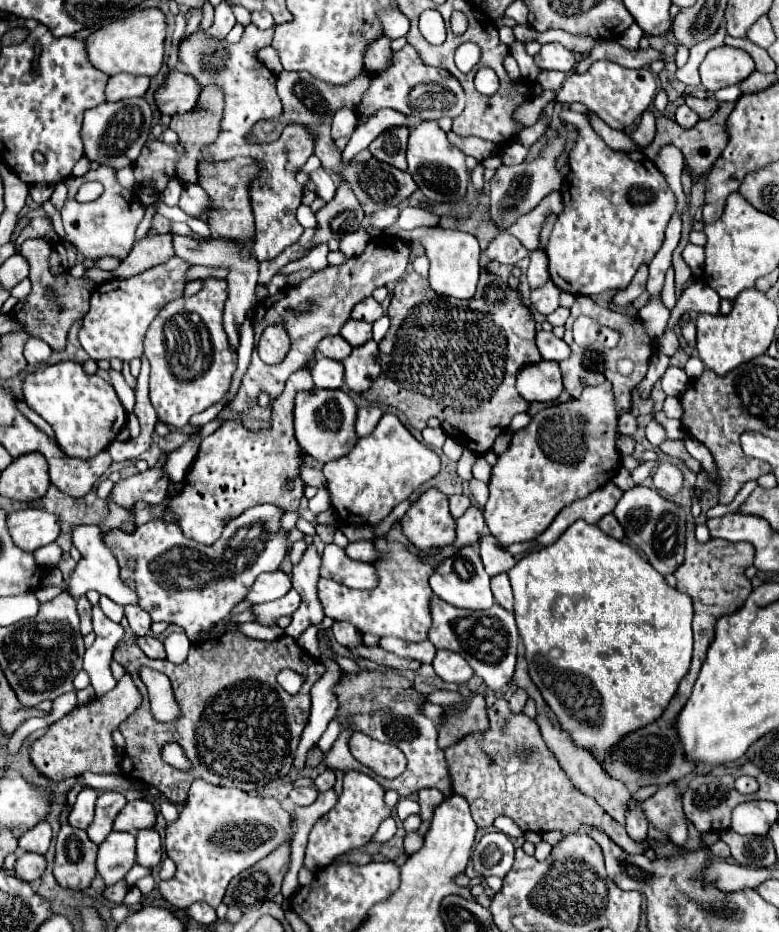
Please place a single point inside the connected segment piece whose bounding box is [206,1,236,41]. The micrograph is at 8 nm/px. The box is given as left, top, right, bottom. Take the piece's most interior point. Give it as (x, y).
(223, 20)

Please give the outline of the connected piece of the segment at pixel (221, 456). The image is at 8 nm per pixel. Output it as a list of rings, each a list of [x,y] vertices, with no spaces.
[[[314,359],[304,369],[296,371],[288,379],[284,393],[272,401],[270,429],[250,431],[240,421],[226,421],[216,433],[202,439],[200,451],[186,473],[182,493],[170,499],[162,519],[176,521],[186,537],[208,545],[220,537],[222,527],[230,519],[238,517],[238,513],[248,507],[270,503],[278,505],[282,511],[298,511],[306,487],[300,477],[300,467],[304,465],[302,459],[306,453],[294,439],[292,411],[296,393],[302,389],[314,389],[310,375],[312,363]]]

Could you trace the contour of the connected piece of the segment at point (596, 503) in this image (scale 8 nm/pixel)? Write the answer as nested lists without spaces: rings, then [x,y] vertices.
[[[606,483],[584,499],[576,499],[564,507],[556,521],[538,537],[540,545],[552,545],[574,521],[584,519],[586,523],[598,523],[606,513],[612,513],[614,505],[620,501],[622,491],[614,483]]]

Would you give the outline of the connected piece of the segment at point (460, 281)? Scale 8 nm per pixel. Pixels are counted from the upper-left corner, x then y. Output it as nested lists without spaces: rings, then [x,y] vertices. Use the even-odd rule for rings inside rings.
[[[416,227],[412,231],[402,233],[400,237],[410,237],[410,241],[422,243],[426,257],[430,259],[428,281],[432,291],[454,299],[470,299],[474,295],[480,275],[480,265],[478,265],[480,247],[474,235],[456,229],[442,229],[442,227]]]

